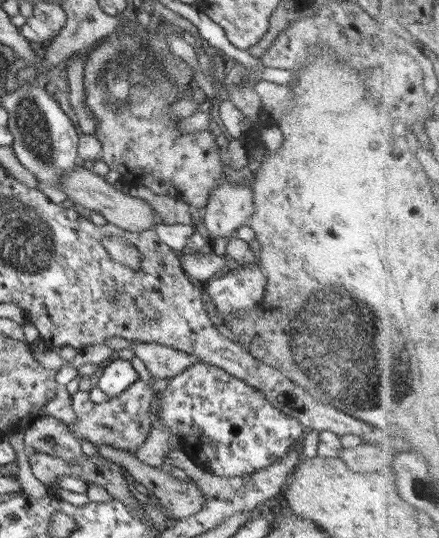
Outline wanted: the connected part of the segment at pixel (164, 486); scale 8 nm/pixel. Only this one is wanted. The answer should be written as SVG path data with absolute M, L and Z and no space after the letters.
M94 445L97 448L98 455L113 462L131 476L133 482L141 484L147 490L147 493L157 497L158 501L165 508L167 513L171 513L172 522L179 519L194 515L201 510L203 506L203 493L199 491L199 487L195 485L193 478L186 478L185 481L179 481L175 477L171 477L168 472L161 471L160 468L143 465L134 455L129 455L127 450L115 449L109 445Z

